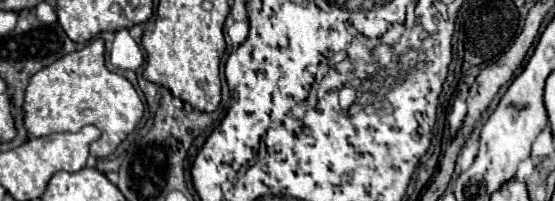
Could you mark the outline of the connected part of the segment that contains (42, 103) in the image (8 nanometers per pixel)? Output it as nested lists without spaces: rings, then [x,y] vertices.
[[[97,38],[89,46],[55,60],[31,76],[23,102],[23,126],[29,134],[41,138],[55,132],[77,132],[85,124],[93,124],[101,130],[101,136],[89,150],[93,156],[105,158],[135,130],[143,116],[143,102],[125,76],[105,68],[103,52],[105,44]]]

